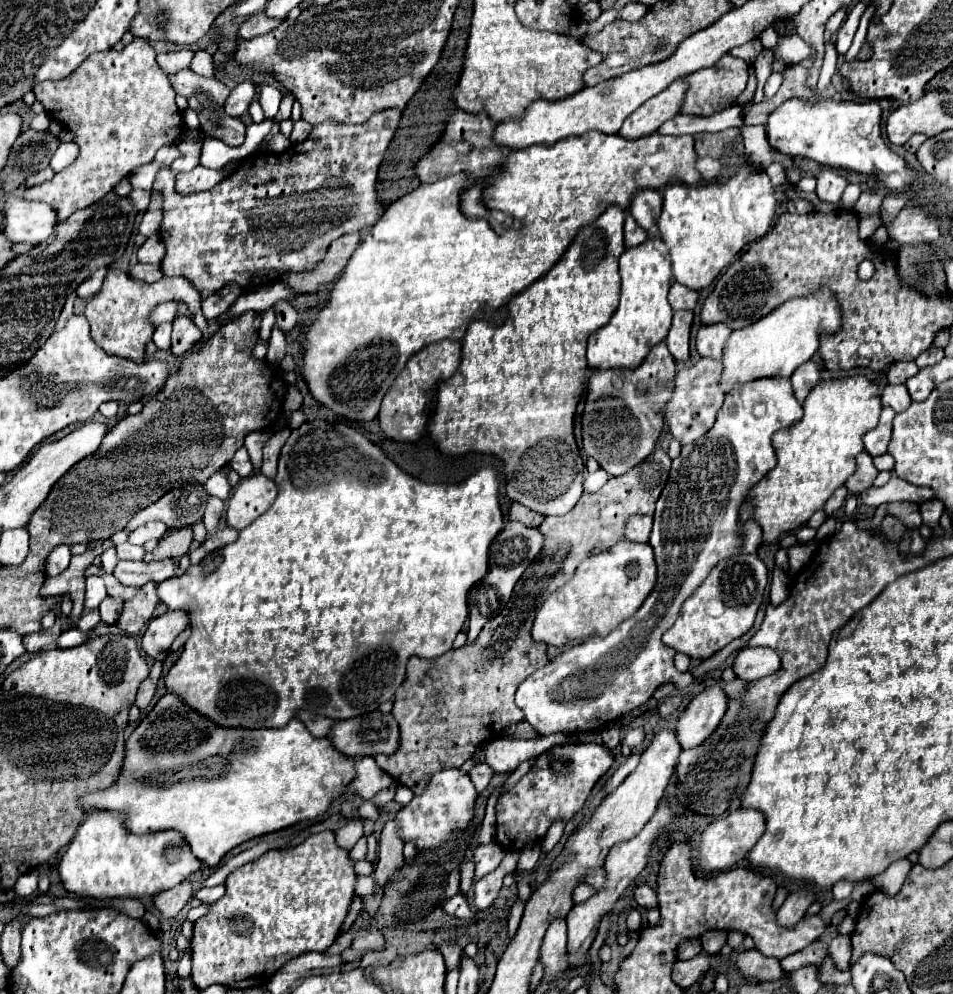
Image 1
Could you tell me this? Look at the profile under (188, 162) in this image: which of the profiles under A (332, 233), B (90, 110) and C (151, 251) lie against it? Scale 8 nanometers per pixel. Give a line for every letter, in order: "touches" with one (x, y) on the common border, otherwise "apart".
A: touches (171, 171)
B: touches (180, 137)
C: apart

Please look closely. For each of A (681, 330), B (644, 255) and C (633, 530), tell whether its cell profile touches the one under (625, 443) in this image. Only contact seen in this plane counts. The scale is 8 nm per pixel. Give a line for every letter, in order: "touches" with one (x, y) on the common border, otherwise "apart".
A: touches (670, 351)
B: touches (630, 369)
C: apart

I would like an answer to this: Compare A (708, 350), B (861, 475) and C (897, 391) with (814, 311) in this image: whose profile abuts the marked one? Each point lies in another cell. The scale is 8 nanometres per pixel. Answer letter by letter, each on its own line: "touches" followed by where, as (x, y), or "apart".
A: touches (724, 345)
B: apart
C: apart

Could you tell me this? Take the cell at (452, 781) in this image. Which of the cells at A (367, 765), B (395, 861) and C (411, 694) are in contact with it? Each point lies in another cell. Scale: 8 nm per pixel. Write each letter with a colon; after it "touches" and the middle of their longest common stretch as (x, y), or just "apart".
A: apart
B: touches (398, 833)
C: touches (433, 777)

